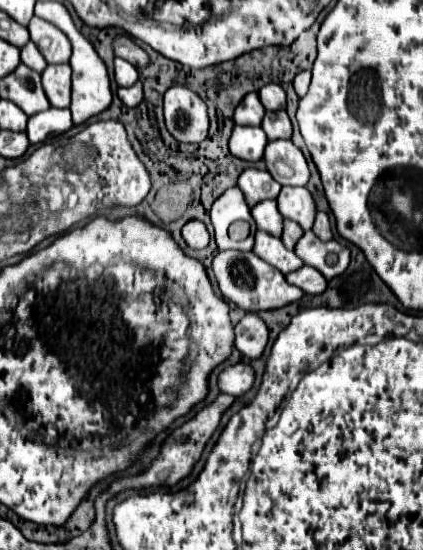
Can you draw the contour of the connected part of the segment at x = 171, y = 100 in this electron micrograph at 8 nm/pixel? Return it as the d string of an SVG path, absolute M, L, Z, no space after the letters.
M171 86L165 92L165 124L179 142L201 142L207 138L207 104L187 86Z

